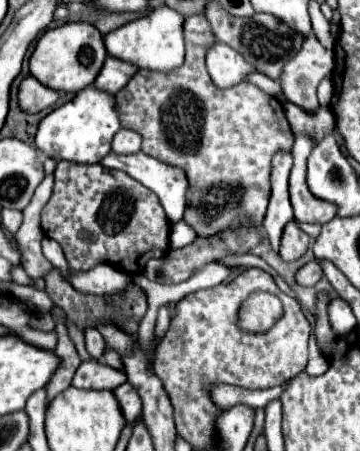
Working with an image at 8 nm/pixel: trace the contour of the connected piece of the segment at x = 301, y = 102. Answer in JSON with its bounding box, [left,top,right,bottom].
[282,33,334,113]

